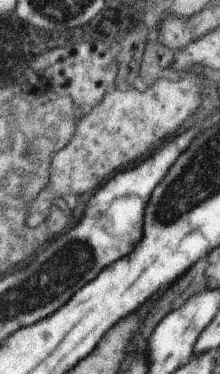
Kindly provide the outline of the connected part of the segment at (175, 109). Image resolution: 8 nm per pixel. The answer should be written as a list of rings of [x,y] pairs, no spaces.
[[[191,70],[181,81],[159,78],[144,92],[133,88],[129,91],[113,88],[95,107],[86,109],[87,114],[77,119],[71,142],[53,155],[49,187],[29,203],[29,227],[39,227],[47,221],[50,206],[58,197],[65,199],[66,195],[89,195],[89,191],[97,191],[97,187],[113,179],[117,171],[125,171],[127,167],[133,167],[133,163],[149,159],[149,155],[161,147],[161,141],[175,135],[177,129],[199,109],[200,80]]]

